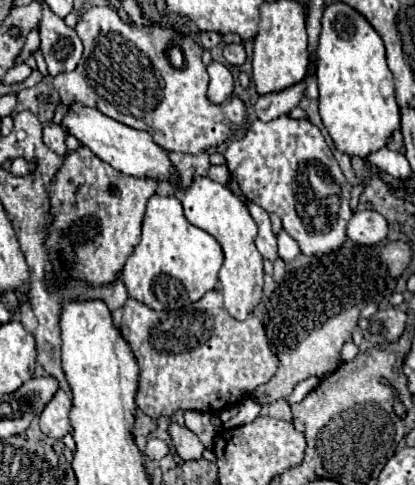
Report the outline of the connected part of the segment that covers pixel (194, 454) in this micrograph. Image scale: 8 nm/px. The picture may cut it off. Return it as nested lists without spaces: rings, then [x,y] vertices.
[[[172,422],[170,436],[174,442],[172,446],[182,460],[202,460],[202,454],[206,448],[202,446],[202,442],[194,432],[190,432],[186,426],[178,426],[176,422]]]

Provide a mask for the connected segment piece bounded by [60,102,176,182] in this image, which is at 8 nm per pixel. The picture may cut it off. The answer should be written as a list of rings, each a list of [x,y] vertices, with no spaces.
[[[74,102],[66,106],[66,114],[60,122],[60,126],[74,138],[78,138],[84,146],[88,146],[98,158],[112,164],[112,168],[130,174],[130,176],[150,176],[160,178],[168,182],[176,182],[176,170],[168,158],[168,152],[162,150],[148,132],[134,130],[126,124],[120,124],[108,116],[104,116],[98,108],[84,106],[80,102]]]

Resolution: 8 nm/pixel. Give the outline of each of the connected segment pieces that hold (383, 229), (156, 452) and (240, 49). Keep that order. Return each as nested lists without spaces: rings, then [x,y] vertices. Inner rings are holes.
[[[356,210],[348,222],[348,238],[358,244],[378,244],[388,234],[386,218],[376,210]]]
[[[152,438],[148,444],[146,444],[146,456],[152,458],[152,460],[162,460],[166,454],[170,454],[170,446],[162,440],[156,440]]]
[[[228,44],[224,46],[224,58],[232,64],[232,66],[242,66],[242,62],[246,60],[246,52],[242,44]]]

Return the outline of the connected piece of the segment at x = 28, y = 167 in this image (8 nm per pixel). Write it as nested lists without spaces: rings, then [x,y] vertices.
[[[17,158],[12,162],[10,172],[17,176],[25,176],[34,171],[36,166],[37,165],[34,161],[27,161],[23,158]]]

